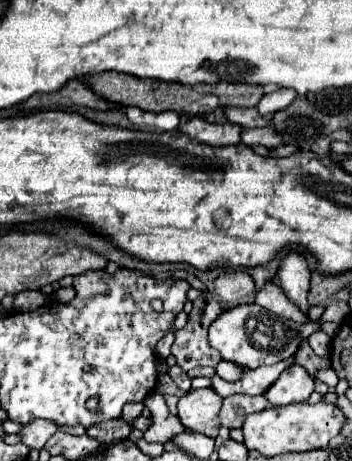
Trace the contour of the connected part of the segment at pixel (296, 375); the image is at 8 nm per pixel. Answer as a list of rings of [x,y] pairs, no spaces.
[[[291,364],[281,372],[275,384],[263,394],[271,406],[287,406],[295,402],[307,402],[315,390],[313,378],[299,364]]]

